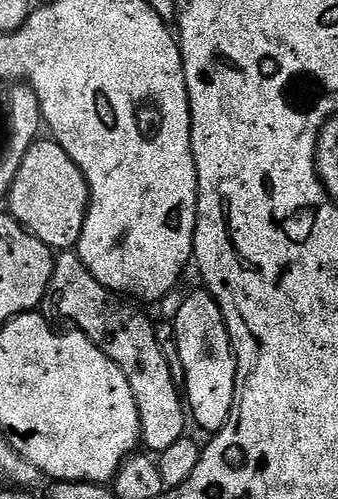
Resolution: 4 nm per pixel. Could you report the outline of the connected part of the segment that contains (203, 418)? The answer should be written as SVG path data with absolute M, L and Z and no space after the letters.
M198 291L183 296L183 305L173 321L175 341L181 354L181 384L185 389L185 404L189 409L190 419L194 427L196 424L197 427L204 428L207 434L214 434L225 426L235 405L235 352L231 349L229 330L217 302L210 292Z

